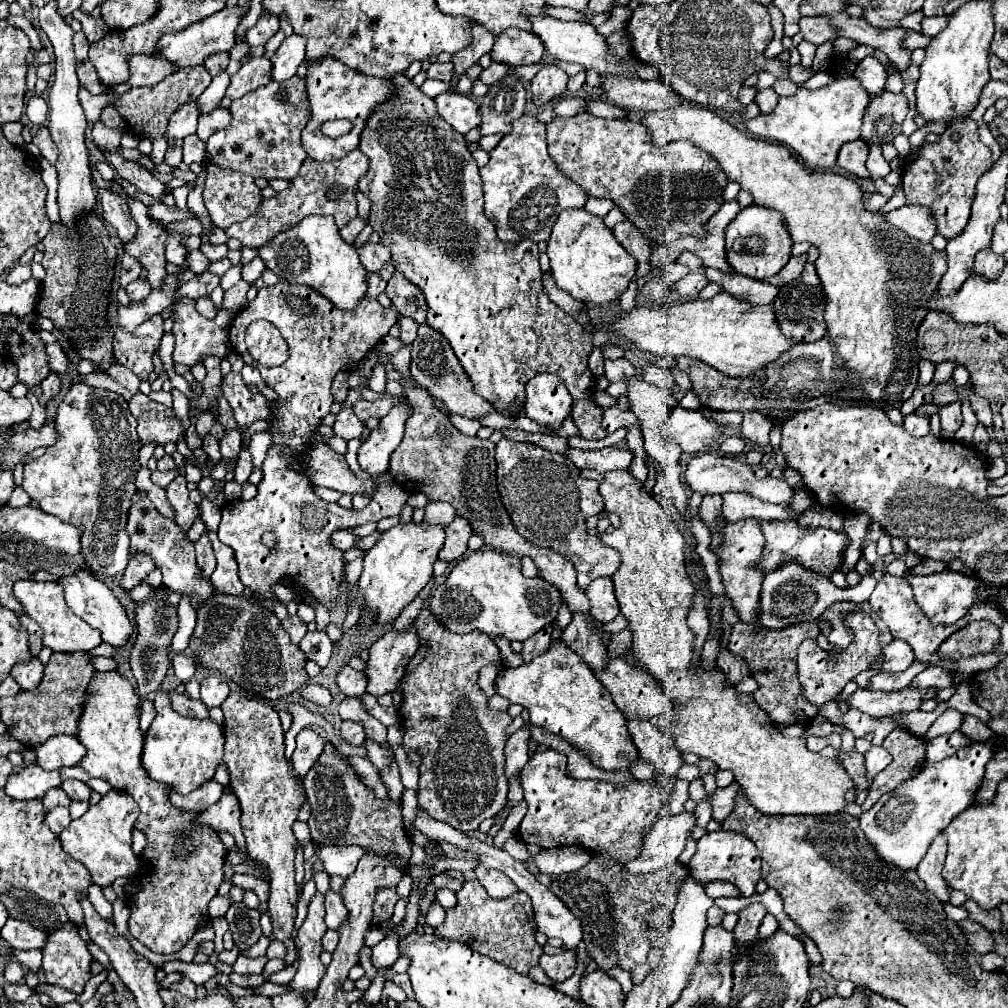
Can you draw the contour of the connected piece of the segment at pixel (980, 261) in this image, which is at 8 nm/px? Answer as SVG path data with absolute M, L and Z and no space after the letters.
M984 248L976 254L974 260L974 270L984 274L986 278L996 278L996 274L1000 274L1000 270L1004 268L1004 258L1000 254L994 254L990 248Z

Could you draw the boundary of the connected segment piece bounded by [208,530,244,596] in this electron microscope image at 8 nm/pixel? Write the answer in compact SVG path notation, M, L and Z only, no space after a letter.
M210 530L210 540L212 540L212 548L214 548L214 556L216 556L216 570L212 572L210 580L216 586L218 592L222 594L230 594L230 596L242 596L244 592L244 584L238 578L238 566L234 560L234 550L224 546L218 540L216 530Z

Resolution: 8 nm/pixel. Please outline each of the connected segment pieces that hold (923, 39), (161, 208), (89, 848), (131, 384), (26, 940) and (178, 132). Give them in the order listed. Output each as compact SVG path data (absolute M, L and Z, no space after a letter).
M910 30L910 32L908 32L908 38L906 38L904 42L906 42L906 46L908 46L910 50L914 50L914 48L926 48L926 46L932 42L932 36L928 36L928 34L924 34L924 32L914 32L914 30Z
M150 204L148 210L150 210L152 218L156 218L156 220L162 222L162 224L168 224L168 222L174 222L174 220L186 220L186 218L192 218L192 216L194 216L192 212L170 210L170 208L166 208L164 204Z
M112 790L102 798L102 802L90 806L84 816L70 822L70 826L60 834L62 848L88 868L92 880L98 886L110 886L118 876L142 876L148 872L148 864L144 864L144 860L132 852L132 828L139 813L138 805L128 798L128 794Z
M114 358L114 362L110 364L110 368L106 370L106 374L110 374L114 380L118 380L124 388L128 388L132 394L138 394L138 384L140 384L140 380L136 378L136 374L132 374L132 370L128 370L126 366L122 366L120 362L116 362L116 358Z
M8 918L8 922L2 928L2 938L18 950L30 950L30 948L44 948L46 934L30 926L28 922L20 922L16 918Z
M198 100L186 102L184 106L180 106L180 108L172 114L172 118L170 118L168 136L172 136L172 138L186 138L186 136L194 134L194 132L196 132L198 114L200 114Z

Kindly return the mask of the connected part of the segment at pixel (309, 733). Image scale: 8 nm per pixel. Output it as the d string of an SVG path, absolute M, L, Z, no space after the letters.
M304 728L298 732L296 750L292 754L292 760L294 760L294 770L300 776L304 776L316 764L316 760L324 752L324 744L326 744L326 740L310 728Z

